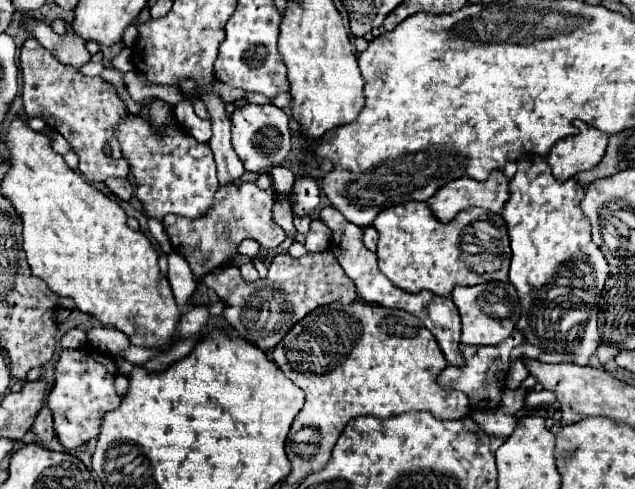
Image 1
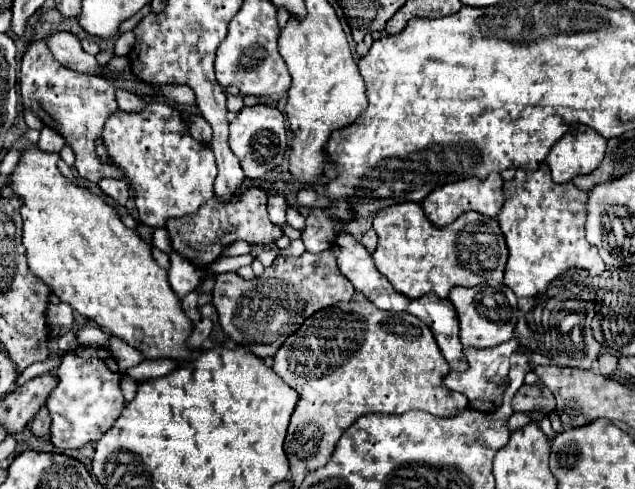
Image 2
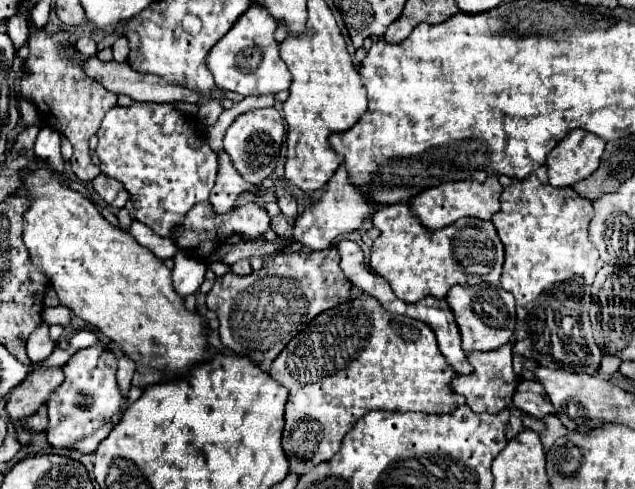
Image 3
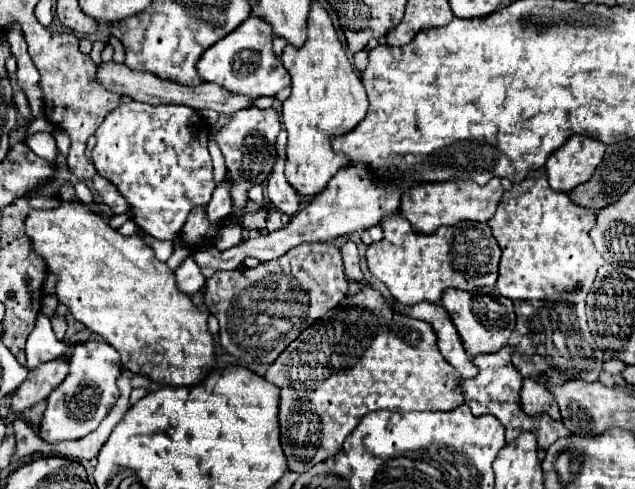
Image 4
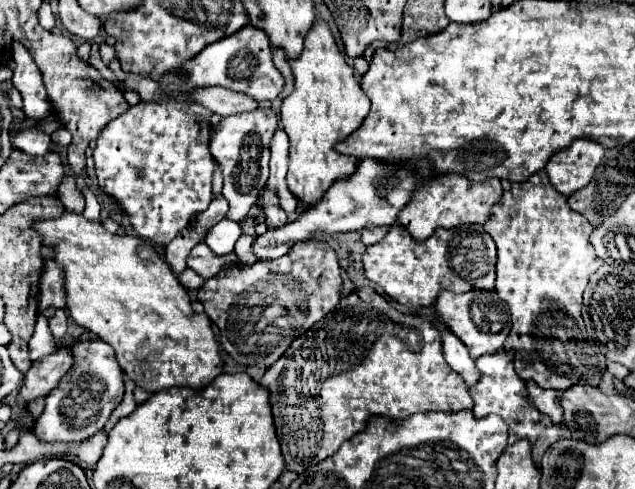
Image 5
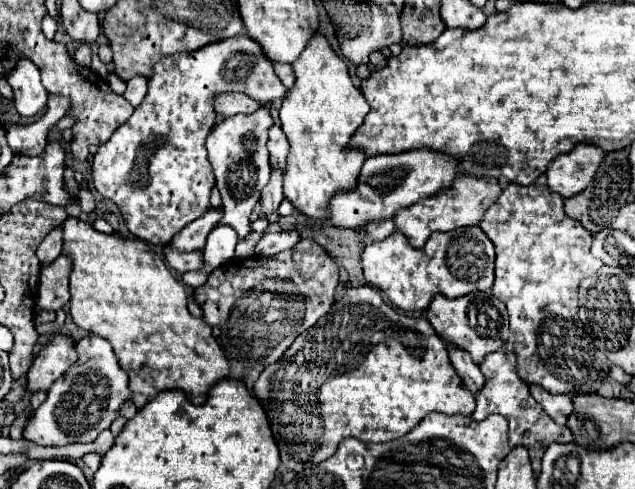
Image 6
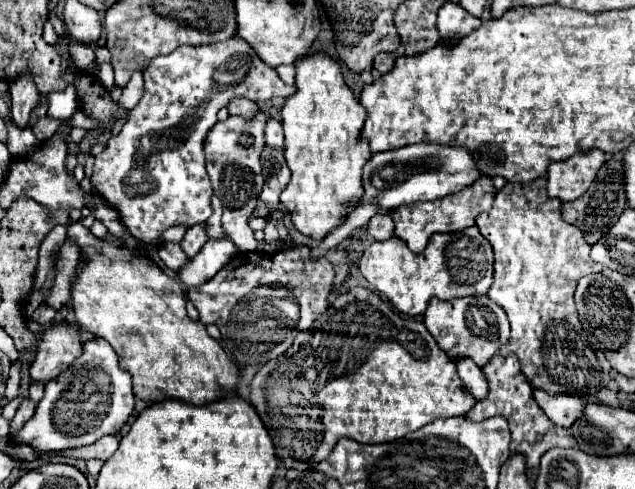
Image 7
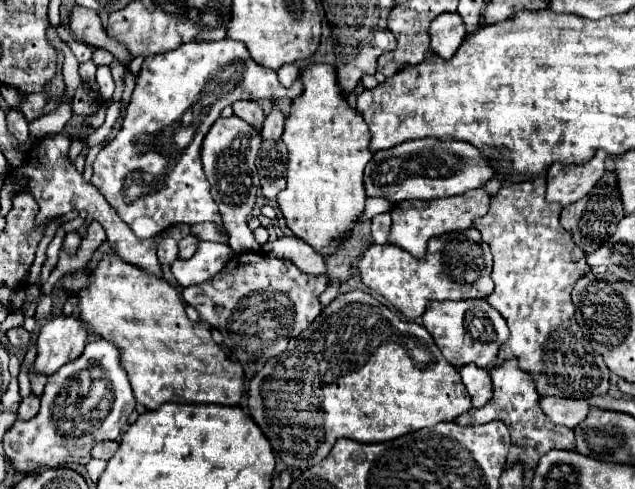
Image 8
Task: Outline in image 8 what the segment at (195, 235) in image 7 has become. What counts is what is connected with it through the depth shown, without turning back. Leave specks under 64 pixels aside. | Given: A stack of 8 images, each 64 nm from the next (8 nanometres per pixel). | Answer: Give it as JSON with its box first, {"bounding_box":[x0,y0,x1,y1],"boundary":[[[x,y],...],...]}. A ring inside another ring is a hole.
{"bounding_box":[178,234,198,260],"boundary":[[[192,234],[184,236],[184,238],[178,242],[178,258],[180,258],[180,260],[188,260],[188,258],[196,252],[196,244],[198,244],[198,238],[194,238]]]}

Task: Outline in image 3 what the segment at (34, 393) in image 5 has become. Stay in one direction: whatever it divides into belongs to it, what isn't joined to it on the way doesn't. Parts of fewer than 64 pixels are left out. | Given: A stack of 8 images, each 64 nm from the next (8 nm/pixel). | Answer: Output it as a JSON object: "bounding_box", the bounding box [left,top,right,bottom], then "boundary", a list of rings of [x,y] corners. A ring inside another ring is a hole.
{"bounding_box":[6,368,64,422],"boundary":[[[36,368],[28,374],[24,384],[18,384],[8,398],[6,414],[12,422],[20,422],[40,404],[48,400],[48,396],[62,384],[64,372],[62,368]]]}

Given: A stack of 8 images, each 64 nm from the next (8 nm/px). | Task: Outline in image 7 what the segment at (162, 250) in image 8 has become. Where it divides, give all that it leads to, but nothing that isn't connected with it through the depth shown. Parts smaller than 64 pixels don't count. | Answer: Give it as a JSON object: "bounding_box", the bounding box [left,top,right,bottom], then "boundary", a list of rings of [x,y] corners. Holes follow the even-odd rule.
{"bounding_box":[158,242,188,270],"boundary":[[[164,242],[160,248],[158,248],[158,256],[160,260],[172,268],[172,270],[178,270],[180,266],[184,266],[188,262],[188,258],[184,256],[180,244],[174,244],[174,242]]]}

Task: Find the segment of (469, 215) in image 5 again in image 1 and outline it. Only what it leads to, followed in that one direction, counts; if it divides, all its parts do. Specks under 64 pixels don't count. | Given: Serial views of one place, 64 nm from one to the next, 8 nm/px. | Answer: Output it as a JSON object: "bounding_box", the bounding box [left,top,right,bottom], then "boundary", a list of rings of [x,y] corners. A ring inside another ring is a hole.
{"bounding_box":[426,170,508,222],"boundary":[[[496,170],[490,174],[490,178],[486,182],[476,182],[474,178],[458,178],[454,182],[448,182],[444,188],[440,188],[426,204],[430,206],[432,214],[440,220],[440,222],[450,222],[454,220],[454,216],[462,210],[466,210],[468,206],[478,206],[478,208],[484,208],[488,212],[494,212],[498,214],[504,204],[508,200],[508,178],[504,176],[504,172]]]}

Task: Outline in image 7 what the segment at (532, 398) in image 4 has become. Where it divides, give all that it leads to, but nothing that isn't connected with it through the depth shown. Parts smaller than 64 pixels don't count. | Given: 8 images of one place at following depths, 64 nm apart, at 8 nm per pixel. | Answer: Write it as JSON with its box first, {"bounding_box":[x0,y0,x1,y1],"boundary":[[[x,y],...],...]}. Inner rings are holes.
{"bounding_box":[534,390,589,428],"boundary":[[[534,390],[538,406],[544,410],[544,414],[558,426],[570,428],[579,419],[584,406],[589,403],[587,398],[577,396],[548,396],[546,392]]]}

